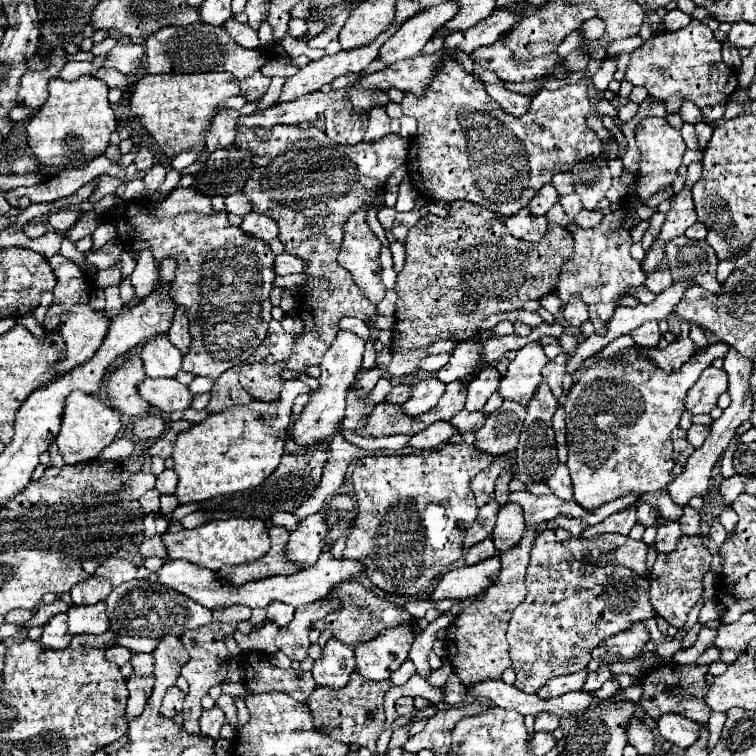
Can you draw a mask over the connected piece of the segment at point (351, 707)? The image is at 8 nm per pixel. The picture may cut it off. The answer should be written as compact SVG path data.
M354 673L350 677L350 683L338 691L316 685L314 693L310 695L310 701L306 701L314 717L314 727L322 729L322 733L330 733L330 737L336 737L336 741L342 741L346 745L356 743L360 747L376 751L376 739L382 733L382 725L386 719L384 697L391 686L390 679L372 681L358 677L358 673Z

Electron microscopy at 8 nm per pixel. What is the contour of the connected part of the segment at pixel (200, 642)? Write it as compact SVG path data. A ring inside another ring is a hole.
M234 605L230 609L216 609L212 611L212 621L204 627L198 627L198 629L192 629L192 631L186 631L182 635L182 643L190 655L190 661L182 667L182 677L190 683L190 693L186 695L186 701L184 701L184 729L192 735L200 735L200 713L202 713L202 707L200 707L200 699L202 695L208 693L208 689L216 683L222 683L224 677L226 677L226 671L228 671L228 665L230 665L230 653L228 653L228 647L224 643L226 637L232 637L234 631L238 629L238 623L240 621L248 621L252 617L252 609L244 607L244 605Z

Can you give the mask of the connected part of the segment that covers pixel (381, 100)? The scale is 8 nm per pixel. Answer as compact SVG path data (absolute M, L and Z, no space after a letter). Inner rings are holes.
M350 85L348 89L350 93L350 103L354 107L364 107L368 110L372 109L374 105L381 106L388 103L388 93L382 93L380 89L358 89L358 85Z

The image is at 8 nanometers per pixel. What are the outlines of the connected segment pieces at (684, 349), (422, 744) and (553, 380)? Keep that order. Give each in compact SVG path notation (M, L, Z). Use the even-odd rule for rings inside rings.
M685 322L681 325L680 339L670 343L666 349L662 351L660 349L640 349L640 351L652 361L656 361L660 369L668 373L678 371L696 353L696 345L688 337L688 333L690 333L690 323Z
M478 701L466 703L464 707L450 707L446 711L438 711L434 717L428 719L426 727L408 739L408 743L402 747L408 753L418 753L422 749L430 749L432 753L448 753L450 751L450 733L458 719L466 715L482 713L482 709L488 709L488 705L482 705Z
M560 353L550 360L542 370L543 380L552 389L556 399L562 395L562 381L566 374L567 360L567 356L564 353Z

